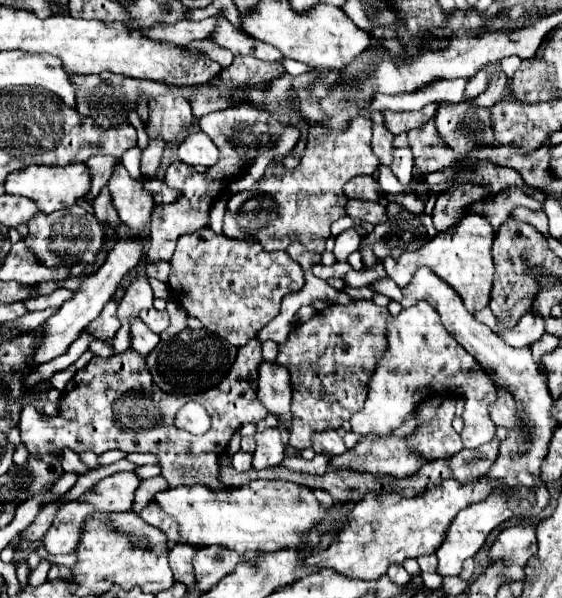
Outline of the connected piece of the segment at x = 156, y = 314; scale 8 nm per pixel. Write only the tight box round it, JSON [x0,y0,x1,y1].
[139,309,169,333]

